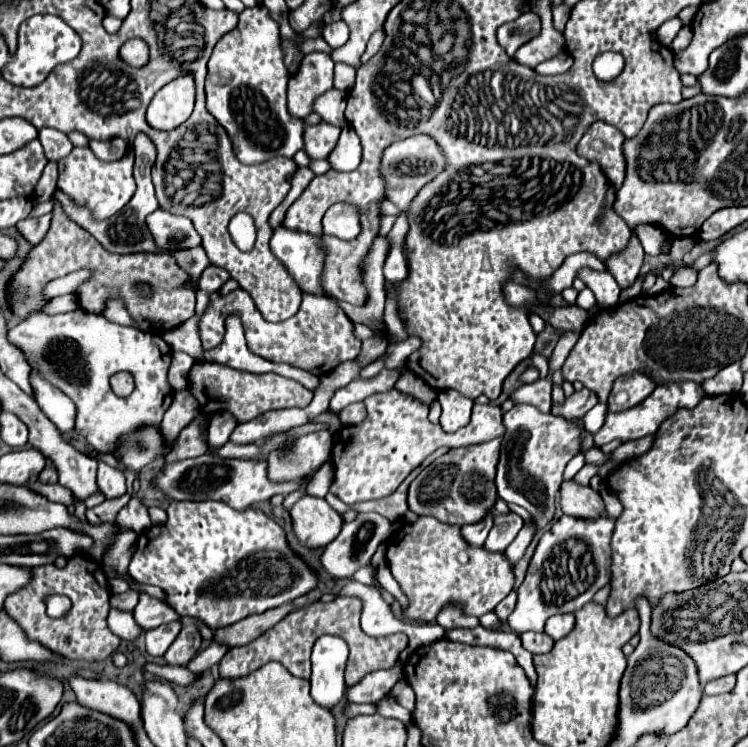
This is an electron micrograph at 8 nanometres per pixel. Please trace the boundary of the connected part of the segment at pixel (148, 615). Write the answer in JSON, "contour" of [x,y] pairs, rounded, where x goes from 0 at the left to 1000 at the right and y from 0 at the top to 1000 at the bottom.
{"contour":[[[195,793],[187,795],[187,806],[179,814],[179,827],[182,827],[184,838],[190,838],[193,843],[241,830],[241,825],[235,822],[235,817],[230,817],[230,811],[225,811],[222,806],[211,803],[211,801],[203,801]]]}

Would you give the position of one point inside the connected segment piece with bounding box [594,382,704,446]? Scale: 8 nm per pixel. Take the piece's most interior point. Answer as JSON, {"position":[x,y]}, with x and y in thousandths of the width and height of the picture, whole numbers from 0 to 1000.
{"position":[861,561]}

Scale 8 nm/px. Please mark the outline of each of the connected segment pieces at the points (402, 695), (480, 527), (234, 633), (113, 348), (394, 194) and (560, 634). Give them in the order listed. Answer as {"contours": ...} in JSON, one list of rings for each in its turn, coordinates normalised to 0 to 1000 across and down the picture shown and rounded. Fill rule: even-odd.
{"contours":[[[[535,913],[535,916],[529,918],[529,932],[532,932],[532,940],[535,940],[540,948],[545,948],[548,953],[553,950],[553,945],[556,945],[556,932],[553,932],[553,924],[551,924],[543,913]]],[[[652,688],[652,691],[650,691],[644,699],[639,699],[639,701],[618,704],[618,718],[620,718],[620,723],[623,723],[628,731],[642,734],[642,731],[647,728],[647,723],[650,723],[655,707],[658,707],[658,688]]],[[[380,809],[374,814],[364,814],[356,817],[353,822],[340,822],[337,827],[326,827],[305,841],[294,841],[286,846],[286,859],[294,859],[305,867],[313,865],[326,865],[337,857],[342,857],[350,846],[356,846],[358,841],[364,841],[366,835],[372,835],[385,819],[390,819],[390,809]]],[[[104,412],[75,423],[59,418],[43,420],[11,442],[11,455],[32,471],[40,490],[61,511],[102,538],[102,581],[110,584],[131,608],[150,608],[163,597],[166,584],[195,570],[211,570],[219,549],[225,549],[230,538],[233,525],[222,509],[230,466],[214,450],[144,431],[139,423]],[[166,493],[182,506],[182,519],[171,533],[155,530],[144,511],[152,495]]],[[[559,179],[519,195],[519,201],[513,201],[513,212],[508,220],[508,230],[513,233],[516,265],[521,265],[535,281],[540,281],[545,278],[548,268],[559,260],[559,254],[594,225],[594,209],[588,206],[586,193],[575,182]]],[[[746,822],[733,827],[730,833],[730,849],[738,851],[741,857],[754,854],[765,841],[767,841],[767,822]]]]}

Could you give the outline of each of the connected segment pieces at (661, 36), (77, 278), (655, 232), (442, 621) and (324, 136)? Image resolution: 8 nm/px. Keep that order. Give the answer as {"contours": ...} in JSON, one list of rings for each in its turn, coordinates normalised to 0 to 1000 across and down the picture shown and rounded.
{"contours":[[[[905,23],[888,29],[878,40],[878,55],[893,63],[912,36],[913,31]]],[[[96,364],[86,372],[70,375],[70,380],[61,386],[61,396],[83,396],[83,394],[94,394],[96,388],[102,388],[102,380],[110,380],[112,375],[118,375],[120,364]]],[[[864,300],[864,303],[853,303],[853,319],[861,329],[861,337],[877,343],[877,340],[882,340],[882,327],[888,324],[890,311],[874,300]]],[[[599,811],[596,817],[594,817],[594,822],[588,822],[586,825],[586,835],[599,846],[599,843],[604,843],[604,841],[636,841],[642,833],[634,827],[634,825],[620,825],[620,822],[615,822],[618,817],[615,814],[610,814],[610,811]]],[[[422,166],[409,169],[406,174],[406,203],[414,212],[439,212],[439,206],[447,201],[455,182],[455,171],[444,166]]]]}

